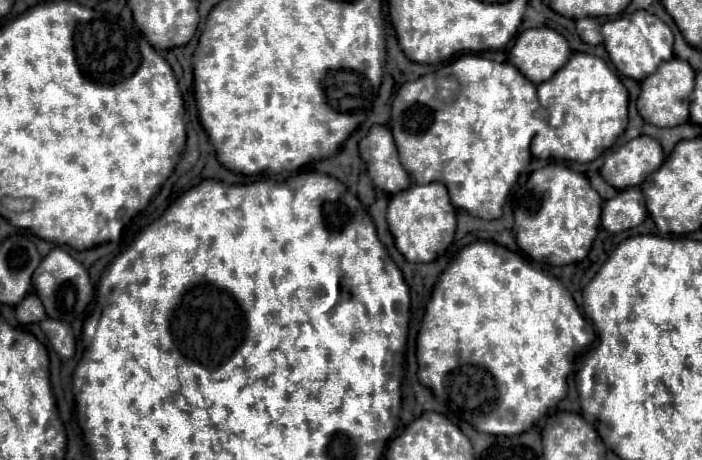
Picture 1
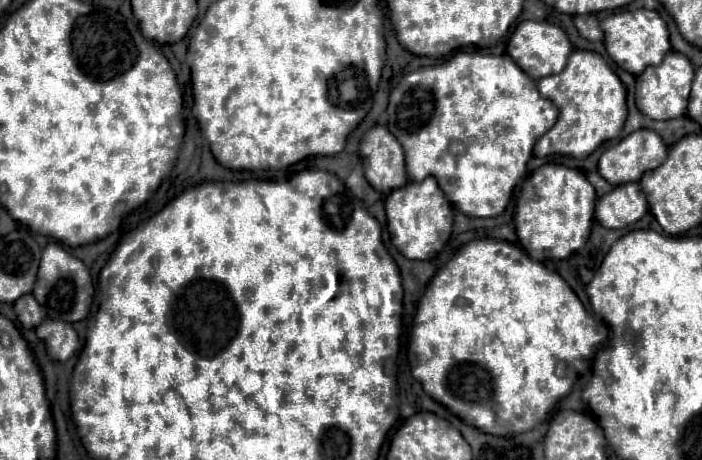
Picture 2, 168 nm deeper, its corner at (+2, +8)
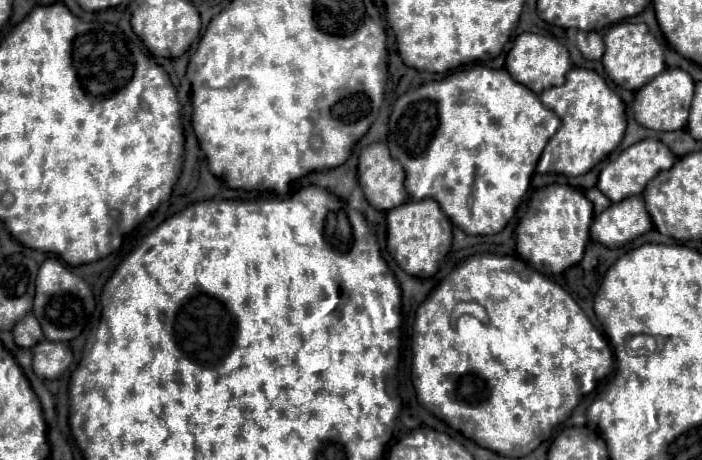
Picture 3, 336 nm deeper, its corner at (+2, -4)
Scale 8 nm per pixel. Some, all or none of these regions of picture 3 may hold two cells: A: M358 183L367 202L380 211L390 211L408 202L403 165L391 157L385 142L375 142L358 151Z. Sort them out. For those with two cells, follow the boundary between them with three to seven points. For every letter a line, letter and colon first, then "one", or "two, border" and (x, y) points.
A: one

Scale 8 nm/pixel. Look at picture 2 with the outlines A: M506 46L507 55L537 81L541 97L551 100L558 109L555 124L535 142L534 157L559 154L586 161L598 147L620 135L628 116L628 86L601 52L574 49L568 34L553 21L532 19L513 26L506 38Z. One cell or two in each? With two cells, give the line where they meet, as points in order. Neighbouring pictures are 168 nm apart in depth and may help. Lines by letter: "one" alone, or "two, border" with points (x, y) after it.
A: two, border (574, 49), (568, 56), (563, 69), (557, 73), (543, 76), (537, 81)

